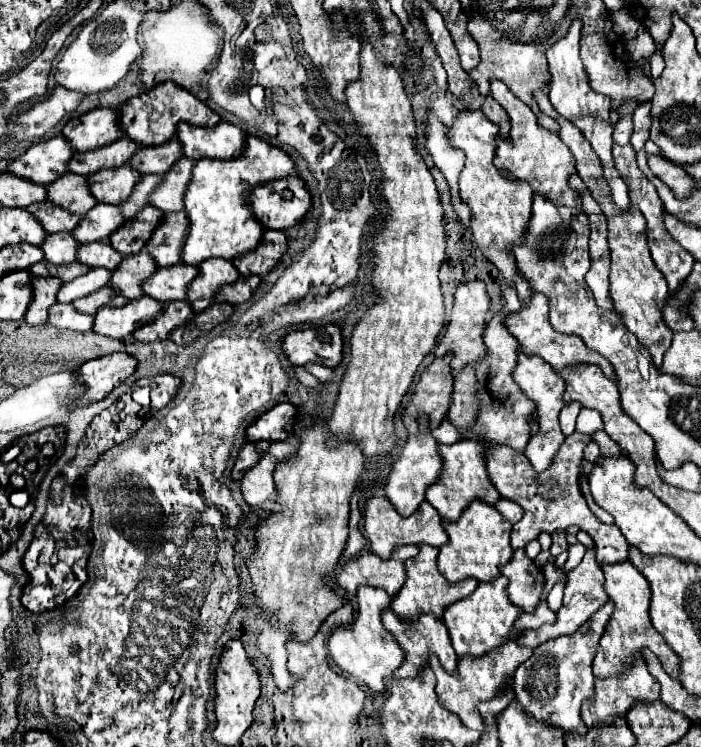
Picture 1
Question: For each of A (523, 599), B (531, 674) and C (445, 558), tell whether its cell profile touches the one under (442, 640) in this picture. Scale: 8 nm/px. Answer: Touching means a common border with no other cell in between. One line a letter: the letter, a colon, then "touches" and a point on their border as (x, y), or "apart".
A: apart
B: apart
C: apart

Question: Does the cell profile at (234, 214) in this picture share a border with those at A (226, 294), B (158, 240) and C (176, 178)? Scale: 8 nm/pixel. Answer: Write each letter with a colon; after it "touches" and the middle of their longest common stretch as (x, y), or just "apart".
A: apart
B: touches (187, 233)
C: touches (187, 186)

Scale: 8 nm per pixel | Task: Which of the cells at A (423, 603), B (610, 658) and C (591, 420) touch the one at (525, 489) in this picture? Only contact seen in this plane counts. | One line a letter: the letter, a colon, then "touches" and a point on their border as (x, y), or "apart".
A: apart
B: touches (614, 563)
C: touches (583, 433)

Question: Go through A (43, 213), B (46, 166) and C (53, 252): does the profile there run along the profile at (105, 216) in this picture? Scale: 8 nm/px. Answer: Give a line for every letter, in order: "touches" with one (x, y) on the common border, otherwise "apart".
A: touches (77, 224)
B: apart
C: touches (74, 238)

